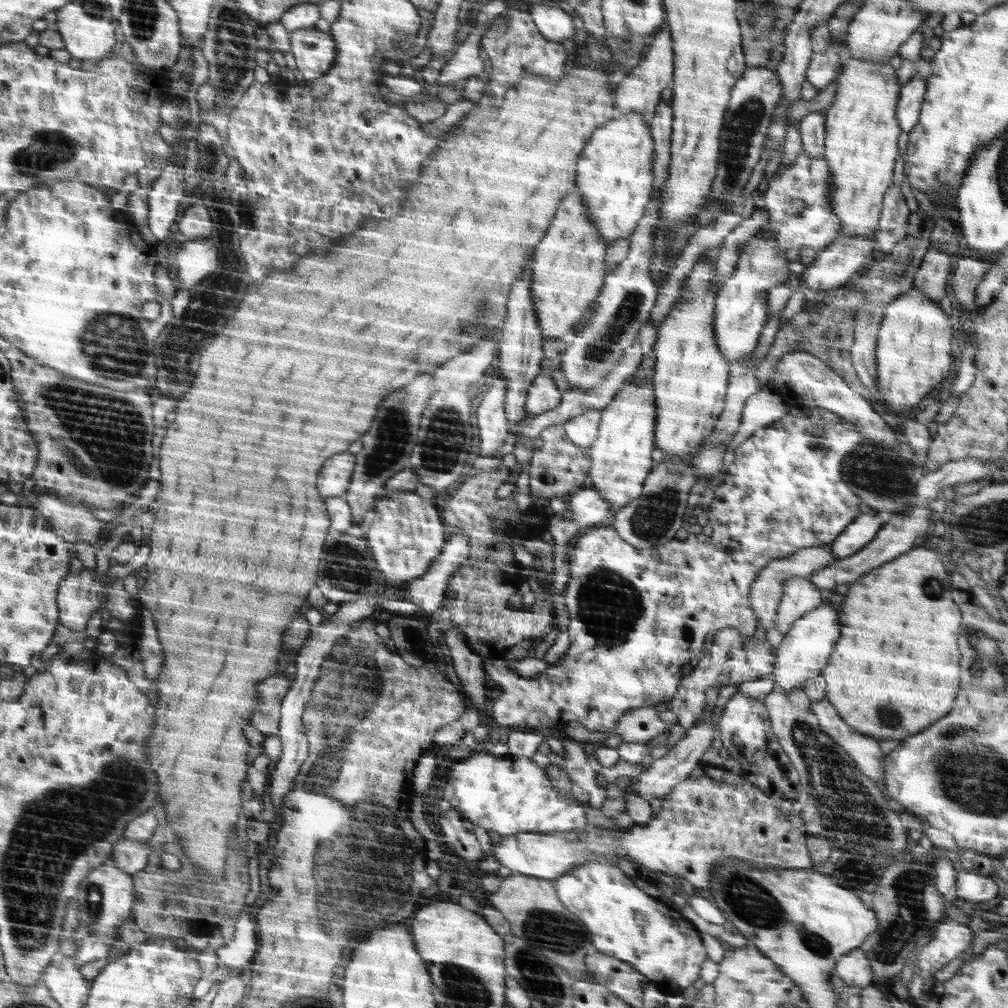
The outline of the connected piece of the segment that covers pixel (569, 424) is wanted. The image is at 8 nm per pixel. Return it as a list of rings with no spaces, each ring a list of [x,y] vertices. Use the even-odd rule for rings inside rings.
[[[590,408],[582,411],[580,415],[566,419],[564,429],[572,437],[572,441],[586,453],[591,450],[592,443],[599,434],[600,421],[602,420],[601,409]]]

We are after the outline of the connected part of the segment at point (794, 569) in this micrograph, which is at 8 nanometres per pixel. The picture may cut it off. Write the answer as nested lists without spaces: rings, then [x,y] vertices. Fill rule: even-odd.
[[[826,543],[818,547],[800,549],[794,554],[770,561],[770,564],[758,573],[758,577],[756,577],[755,582],[752,582],[749,588],[749,602],[751,603],[751,610],[758,615],[758,628],[766,631],[775,628],[777,609],[783,596],[782,584],[788,577],[810,577],[810,574],[814,574],[816,570],[820,570],[820,568],[837,561],[836,557],[832,555],[832,547],[830,546],[830,543]]]

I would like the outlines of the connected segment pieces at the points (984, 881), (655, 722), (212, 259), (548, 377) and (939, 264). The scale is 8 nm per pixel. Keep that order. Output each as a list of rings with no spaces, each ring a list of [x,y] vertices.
[[[959,868],[956,879],[956,894],[972,903],[979,903],[998,896],[998,884],[992,878],[980,876],[974,870]]]
[[[654,706],[628,710],[623,716],[614,731],[606,732],[621,735],[622,742],[645,744],[668,730]]]
[[[209,240],[181,242],[176,257],[178,278],[181,286],[186,289],[200,286],[220,266],[220,250]]]
[[[541,370],[534,378],[532,387],[528,388],[528,396],[524,404],[527,416],[552,410],[560,404],[563,392],[560,392],[560,388],[556,386],[554,375],[555,373],[549,370]]]
[[[931,246],[927,249],[927,254],[917,270],[913,286],[924,291],[928,297],[941,301],[946,295],[944,288],[950,282],[953,269],[952,256],[940,248]]]

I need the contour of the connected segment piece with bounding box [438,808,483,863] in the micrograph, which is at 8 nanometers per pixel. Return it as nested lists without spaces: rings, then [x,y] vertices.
[[[451,808],[438,818],[446,840],[464,860],[480,862],[483,852],[474,832],[474,823],[462,815],[462,811]]]

